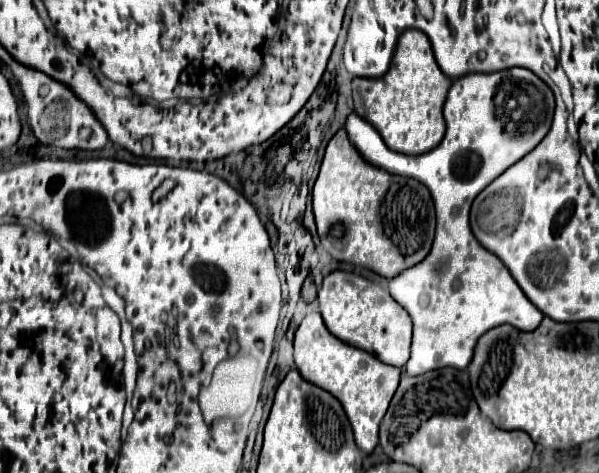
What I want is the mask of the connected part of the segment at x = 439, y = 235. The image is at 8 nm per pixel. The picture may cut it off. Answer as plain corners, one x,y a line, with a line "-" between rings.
508,68
508,70
494,72
494,74
466,74
462,78
456,78
452,82
452,88
450,88
446,104
443,106
446,136
434,150
420,154
420,156
408,156
408,154
400,154
400,152
386,148
382,136
378,136
374,126
370,126
358,114
348,116
346,130
360,154
370,164
384,168
390,174
420,180
432,192
432,198
436,204
438,224
436,224
436,238
434,238
430,254
420,264
406,268
402,274
398,274
390,280
392,298
402,308
408,310
408,314
414,322
412,354
404,366
406,374
420,376
430,370
438,370
438,368
446,368
446,366
464,370
472,360
472,352
474,352
478,338
484,332
488,332
490,328
496,328
500,324
514,324
514,328
518,328
518,330
534,330
542,322
544,314
526,298
522,288
512,278
510,270
500,262
498,256
488,252
474,238
470,224
468,224
468,212
472,206
472,200
492,180
496,180
504,170
508,170
512,164
516,164
520,158
524,158
530,150
534,150
534,146
548,134
550,124
552,124
552,114
554,114
552,90
530,70

